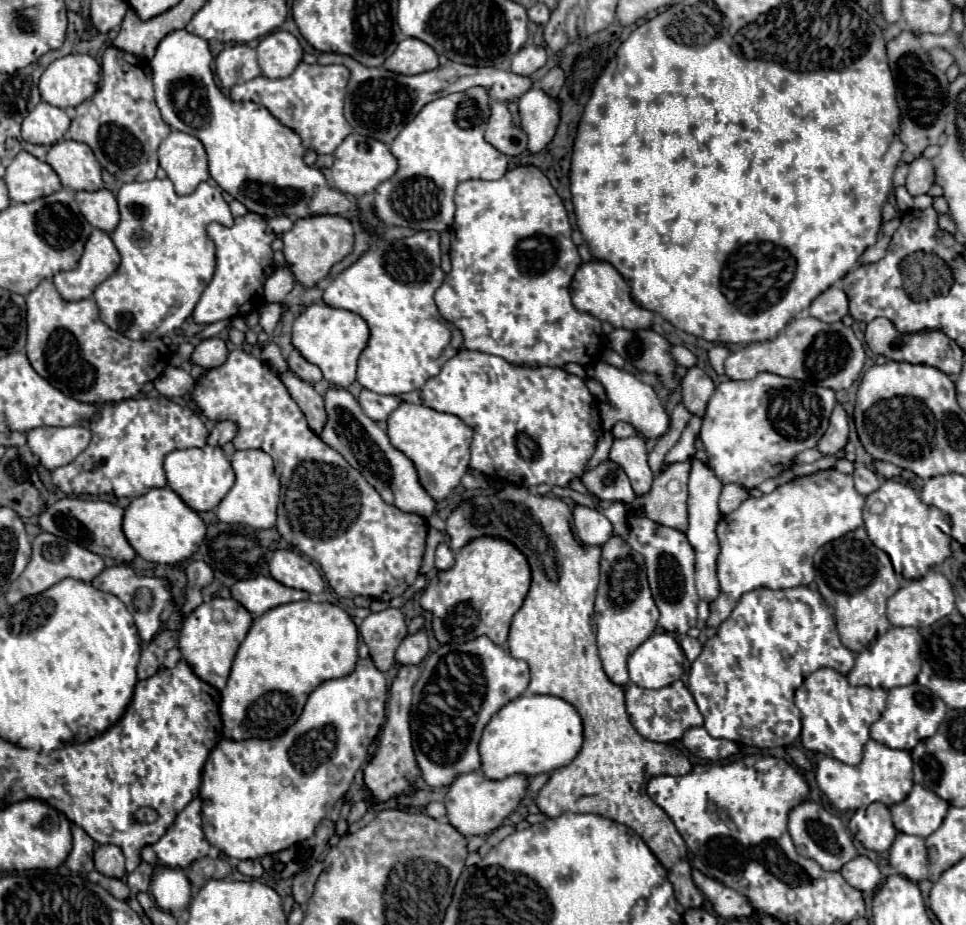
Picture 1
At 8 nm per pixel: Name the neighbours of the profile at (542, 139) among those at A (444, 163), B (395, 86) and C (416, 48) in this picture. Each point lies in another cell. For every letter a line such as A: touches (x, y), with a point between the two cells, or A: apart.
A: apart
B: touches (525, 91)
C: apart

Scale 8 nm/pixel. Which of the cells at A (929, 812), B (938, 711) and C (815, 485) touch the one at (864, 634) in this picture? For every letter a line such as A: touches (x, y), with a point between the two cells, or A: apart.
A: apart
B: apart
C: touches (827, 543)

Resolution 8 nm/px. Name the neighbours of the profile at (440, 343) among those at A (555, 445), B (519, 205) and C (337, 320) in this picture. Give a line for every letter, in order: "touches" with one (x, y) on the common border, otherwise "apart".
A: touches (440, 369)
B: touches (442, 315)
C: touches (366, 323)

